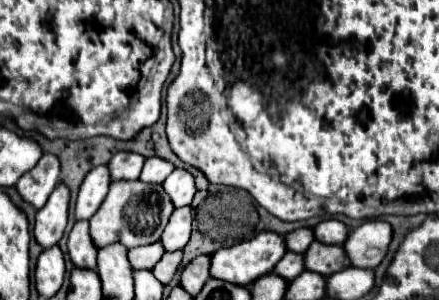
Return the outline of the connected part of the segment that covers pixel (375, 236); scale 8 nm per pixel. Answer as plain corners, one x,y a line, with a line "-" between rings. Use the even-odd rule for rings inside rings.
367,220
359,228
351,230
343,248
351,258
351,266
377,268
385,258
391,240
393,240
393,228
389,222

